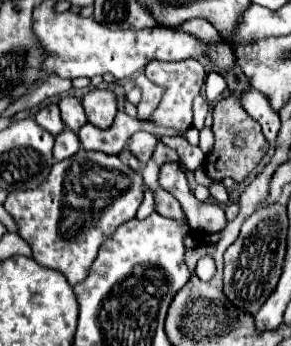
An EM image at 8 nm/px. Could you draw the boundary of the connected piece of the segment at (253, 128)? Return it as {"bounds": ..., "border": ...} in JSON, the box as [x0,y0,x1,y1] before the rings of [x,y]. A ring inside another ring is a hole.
{"bounds":[203,97,269,183],"border":[[[235,97],[221,99],[215,105],[215,109],[213,109],[213,133],[215,133],[215,145],[213,145],[211,155],[207,155],[205,163],[203,163],[207,177],[213,181],[223,181],[225,177],[231,177],[237,183],[241,183],[255,169],[255,165],[261,161],[269,149],[261,125],[253,117],[247,115],[247,111],[241,107],[241,103]],[[235,137],[243,139],[241,147],[233,145]]]}

